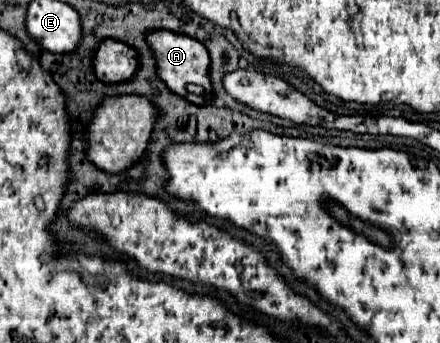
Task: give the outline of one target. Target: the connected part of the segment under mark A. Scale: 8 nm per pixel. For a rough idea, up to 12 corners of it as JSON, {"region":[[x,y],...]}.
{"region":[[149,30],[155,74],[171,92],[211,98],[209,52],[171,30]]}

